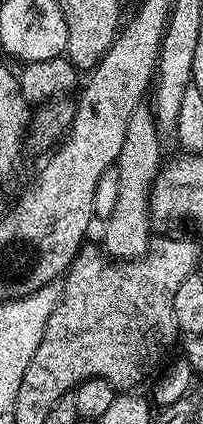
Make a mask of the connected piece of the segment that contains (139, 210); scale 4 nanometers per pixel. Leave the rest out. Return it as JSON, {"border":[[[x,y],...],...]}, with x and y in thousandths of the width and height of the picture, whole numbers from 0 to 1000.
{"border":[[[695,250],[655,259],[655,278],[635,278],[635,307],[616,307],[616,335],[596,342],[596,363],[567,375],[562,396],[576,401],[576,486],[557,491],[557,505],[517,524],[527,538],[507,547],[507,575],[498,585],[552,616],[690,613],[724,597],[724,587],[754,573],[744,557],[744,436],[783,417],[793,403],[793,375],[783,377],[783,328],[793,314],[764,288],[764,267],[739,252]]]}

